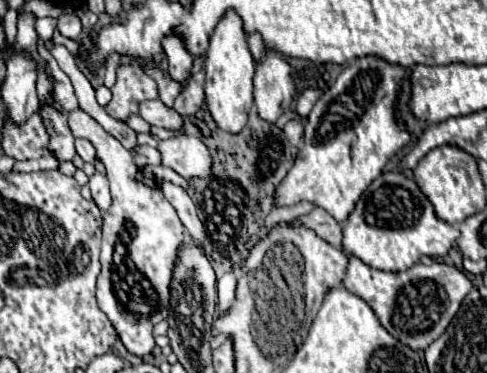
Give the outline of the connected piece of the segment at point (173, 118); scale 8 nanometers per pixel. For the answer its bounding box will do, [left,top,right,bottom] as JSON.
[140,99,184,129]

